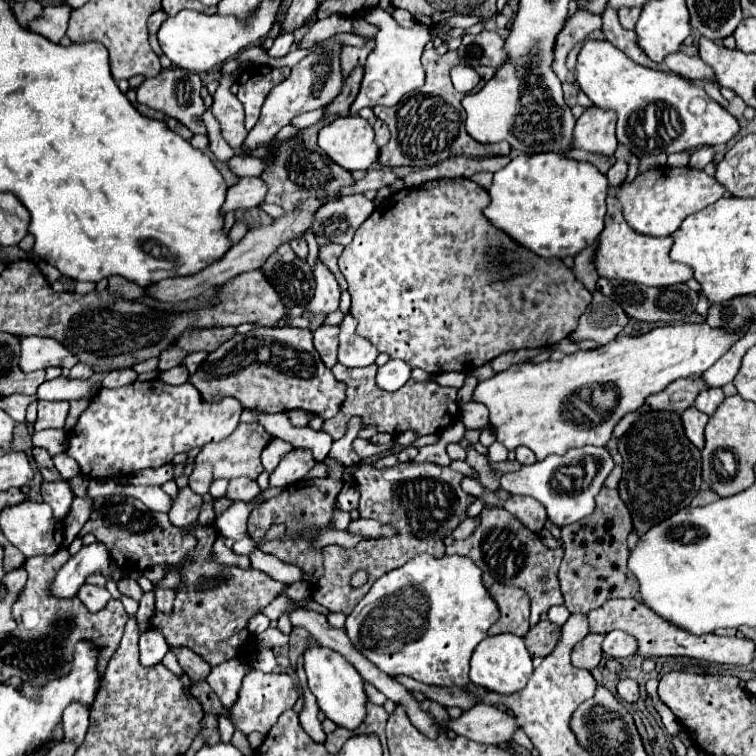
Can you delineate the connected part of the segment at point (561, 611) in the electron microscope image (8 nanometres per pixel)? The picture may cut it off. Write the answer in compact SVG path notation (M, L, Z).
M560 605L560 607L552 607L552 609L548 611L548 619L550 619L552 623L558 623L558 625L566 623L568 617L570 617L570 613L568 613L568 609L566 609L564 605Z

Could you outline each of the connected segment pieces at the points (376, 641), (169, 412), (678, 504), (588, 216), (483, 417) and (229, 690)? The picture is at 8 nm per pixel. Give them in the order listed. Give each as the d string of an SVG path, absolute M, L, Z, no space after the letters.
M428 553L416 555L406 565L384 573L346 619L352 645L386 675L408 675L426 685L464 687L474 647L488 637L488 629L500 617L496 603L482 585L482 571L468 557L450 555L436 559Z
M152 379L152 381L134 381L118 389L100 389L92 399L92 403L88 405L88 409L80 415L76 427L70 431L66 453L78 461L82 475L88 479L130 475L146 467L166 465L172 461L176 453L186 453L210 441L226 439L238 427L242 411L244 407L240 407L240 403L236 403L236 399L232 397L224 397L212 403L200 399L200 391L196 391L192 383L168 385L160 379Z
M664 411L664 413L642 415L630 427L630 431L624 437L620 437L618 451L620 451L622 459L624 459L624 473L622 473L618 491L620 491L622 501L630 509L630 515L632 515L632 521L634 521L634 529L636 529L638 535L646 533L650 529L650 525L674 515L678 509L688 507L692 497L700 491L700 485L702 485L700 451L686 439L678 413L666 413Z
M534 153L518 155L504 169L494 173L492 187L488 189L492 201L484 209L484 215L520 245L528 247L542 257L568 257L580 253L584 247L592 245L600 231L604 229L606 215L606 193L608 181L592 163L560 157L556 153Z
M468 401L460 405L460 419L466 429L478 429L488 425L488 407L476 401Z
M238 659L220 663L220 665L212 667L212 671L208 673L206 681L212 687L212 691L220 697L220 701L226 709L230 709L232 703L236 701L236 695L240 691L240 685L242 685L242 679L246 673L248 673L248 667Z

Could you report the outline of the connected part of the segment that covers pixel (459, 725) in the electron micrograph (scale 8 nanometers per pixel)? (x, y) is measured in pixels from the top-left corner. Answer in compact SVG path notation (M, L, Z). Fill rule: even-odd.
M482 703L464 711L460 719L450 719L446 727L484 745L510 745L518 731L518 723L512 715Z

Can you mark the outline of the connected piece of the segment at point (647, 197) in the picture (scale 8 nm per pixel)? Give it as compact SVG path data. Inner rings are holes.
M664 165L652 171L638 173L638 177L632 183L624 181L618 187L616 197L622 205L622 215L626 223L634 231L652 237L666 237L672 235L688 215L716 203L720 197L724 197L724 193L726 187L718 183L714 177L708 177L702 169Z

